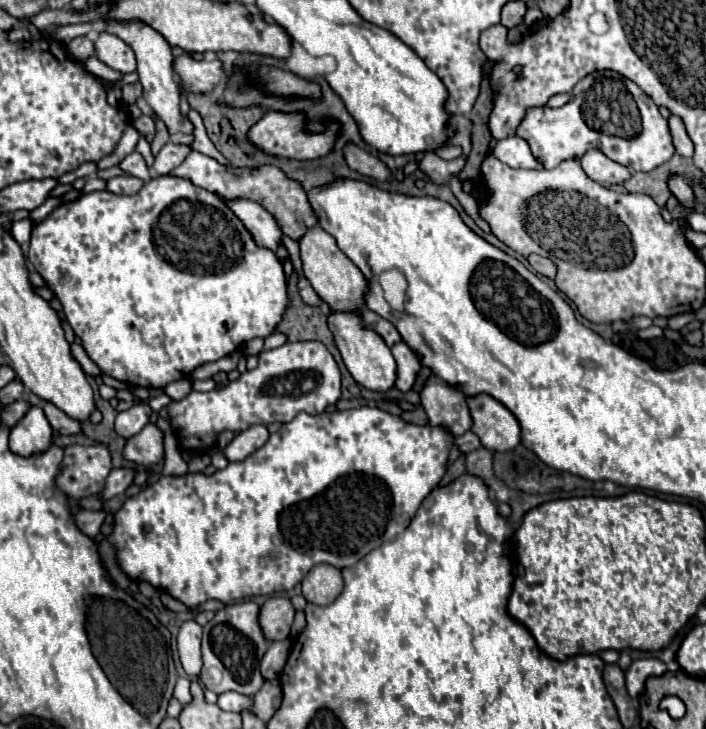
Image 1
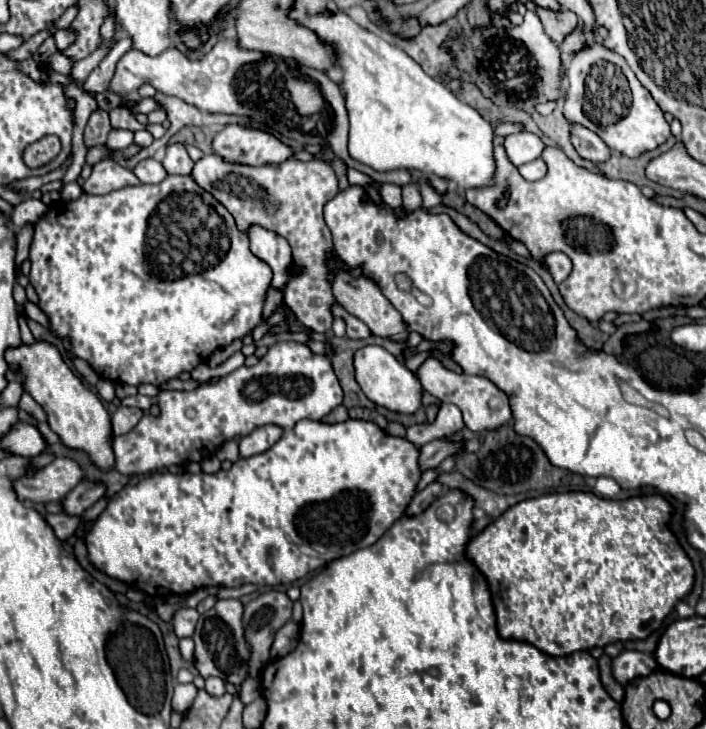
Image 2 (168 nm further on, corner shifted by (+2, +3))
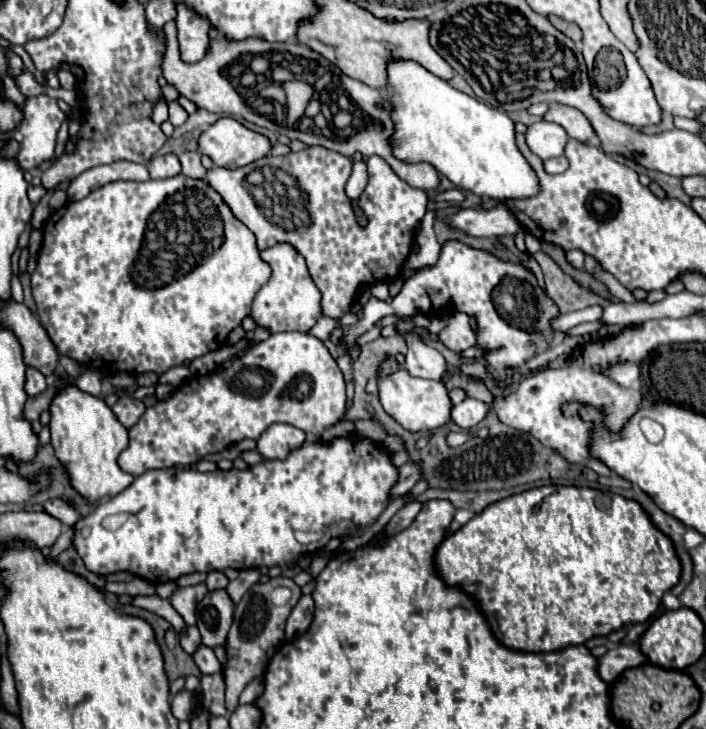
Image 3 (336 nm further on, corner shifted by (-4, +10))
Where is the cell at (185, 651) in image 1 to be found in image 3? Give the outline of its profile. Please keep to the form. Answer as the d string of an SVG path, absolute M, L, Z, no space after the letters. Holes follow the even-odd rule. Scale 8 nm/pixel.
M202 582L202 584L194 584L194 586L186 586L186 588L176 588L174 594L170 596L170 604L186 620L188 626L196 624L194 608L196 608L196 602L200 602L200 598L204 598L206 592L208 592L208 588Z

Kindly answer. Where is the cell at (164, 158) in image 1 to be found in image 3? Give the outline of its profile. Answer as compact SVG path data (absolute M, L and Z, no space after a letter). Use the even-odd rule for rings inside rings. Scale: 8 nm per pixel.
M184 152L184 154L180 156L180 162L182 162L182 174L184 174L184 176L204 180L206 168L200 164L198 152Z

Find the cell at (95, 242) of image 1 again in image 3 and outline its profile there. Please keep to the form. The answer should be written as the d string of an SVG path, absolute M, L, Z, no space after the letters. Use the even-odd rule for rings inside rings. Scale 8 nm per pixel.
M184 174L166 178L166 180L146 180L146 182L110 182L88 194L80 202L68 202L60 210L52 212L42 230L42 252L38 256L38 266L32 274L32 296L36 302L38 318L46 332L50 332L52 342L60 354L80 362L82 366L92 366L106 376L116 372L144 374L156 372L164 374L166 370L184 364L184 360L194 360L204 356L226 342L226 336L250 316L250 306L256 292L268 282L270 266L262 262L260 252L256 250L254 234L230 212L220 194L212 190L204 180L194 180Z

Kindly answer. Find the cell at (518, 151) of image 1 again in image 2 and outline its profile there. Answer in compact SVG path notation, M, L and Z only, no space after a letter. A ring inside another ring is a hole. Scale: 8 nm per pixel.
M520 131L520 133L514 133L514 135L508 135L504 139L504 149L506 149L506 155L508 159L520 167L524 163L530 163L534 159L540 157L542 149L544 149L544 143L540 141L540 137L536 137L534 133L526 133L526 131Z

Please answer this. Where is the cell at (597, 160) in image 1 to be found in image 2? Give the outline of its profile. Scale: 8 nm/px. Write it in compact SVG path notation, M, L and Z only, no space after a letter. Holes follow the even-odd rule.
M572 125L570 133L572 133L572 145L582 159L588 159L592 163L604 163L610 159L610 149L594 131L582 125Z

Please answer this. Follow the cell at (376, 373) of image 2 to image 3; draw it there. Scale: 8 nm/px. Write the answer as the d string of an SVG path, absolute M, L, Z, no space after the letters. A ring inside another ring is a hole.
M400 368L396 374L392 374L392 378L378 378L378 392L386 414L410 432L434 432L450 422L452 400L446 386L438 380L414 378L404 368Z

